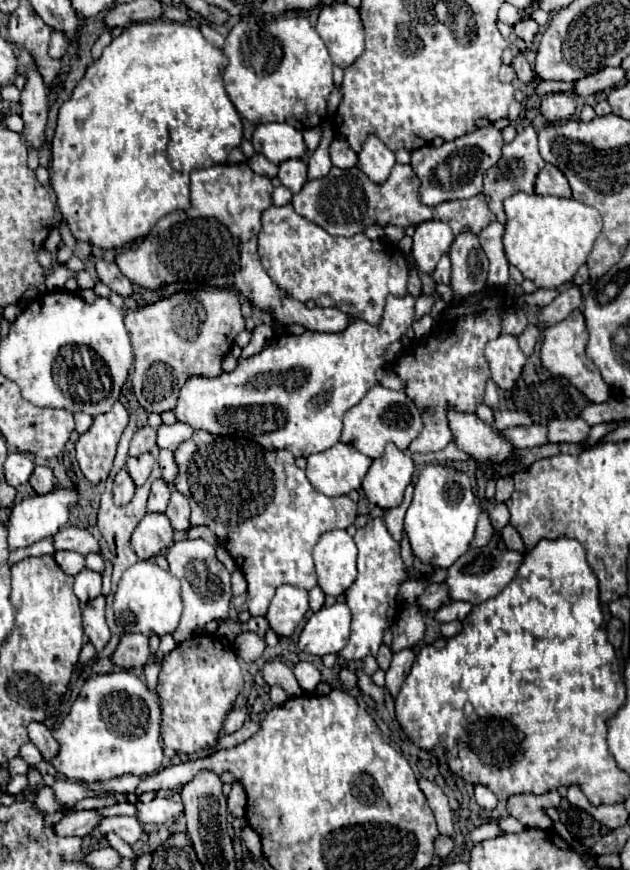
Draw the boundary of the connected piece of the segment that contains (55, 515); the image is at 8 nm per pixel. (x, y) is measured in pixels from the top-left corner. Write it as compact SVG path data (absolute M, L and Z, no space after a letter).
M56 488L50 494L42 494L42 496L30 496L24 498L22 502L12 506L10 518L8 518L8 550L18 550L18 548L26 548L32 546L34 542L52 536L58 532L58 528L62 524L68 522L68 514L70 514L70 506L74 506L78 502L78 492L76 490L64 490L64 488Z

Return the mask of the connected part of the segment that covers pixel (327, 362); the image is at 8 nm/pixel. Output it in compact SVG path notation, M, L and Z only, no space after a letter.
M388 296L382 320L378 324L368 324L364 320L352 318L352 322L342 332L312 332L306 330L300 336L282 334L270 340L262 352L238 360L234 372L224 372L218 378L192 378L180 390L178 404L174 408L180 422L190 424L194 430L208 430L212 434L228 436L228 434L244 434L254 442L262 444L268 450L286 448L294 454L294 458L308 458L310 454L322 452L340 440L342 432L342 416L346 410L356 406L370 388L378 384L376 370L388 366L390 362L384 358L386 348L402 340L406 330L414 320L414 298L406 296Z

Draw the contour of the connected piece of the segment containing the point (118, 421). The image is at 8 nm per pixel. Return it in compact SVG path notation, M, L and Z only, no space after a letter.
M116 402L110 412L94 418L94 424L88 432L80 434L76 442L76 460L88 482L100 484L108 478L116 446L126 424L128 410L122 402Z

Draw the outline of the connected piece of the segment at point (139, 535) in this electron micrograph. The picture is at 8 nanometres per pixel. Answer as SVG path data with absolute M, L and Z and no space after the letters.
M146 514L132 534L132 550L140 560L150 560L164 552L174 540L174 528L166 514Z

